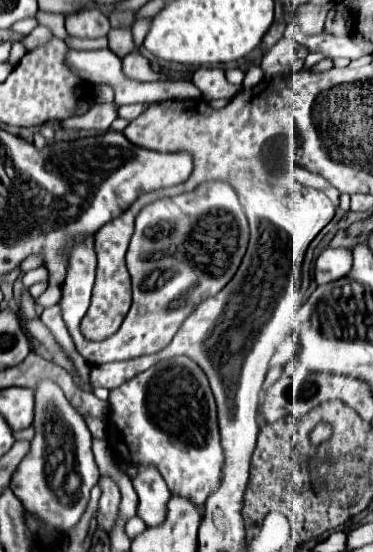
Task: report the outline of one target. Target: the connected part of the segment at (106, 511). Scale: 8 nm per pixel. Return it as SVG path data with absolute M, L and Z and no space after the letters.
M101 476L99 478L99 488L101 488L101 498L99 498L99 526L107 532L111 532L115 516L117 516L117 508L119 508L119 486L111 476Z

